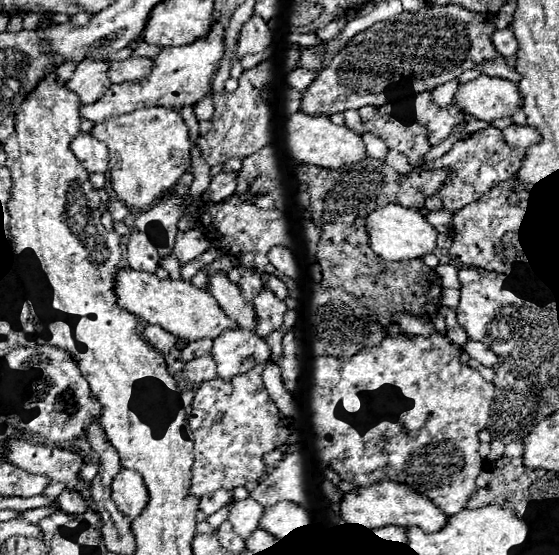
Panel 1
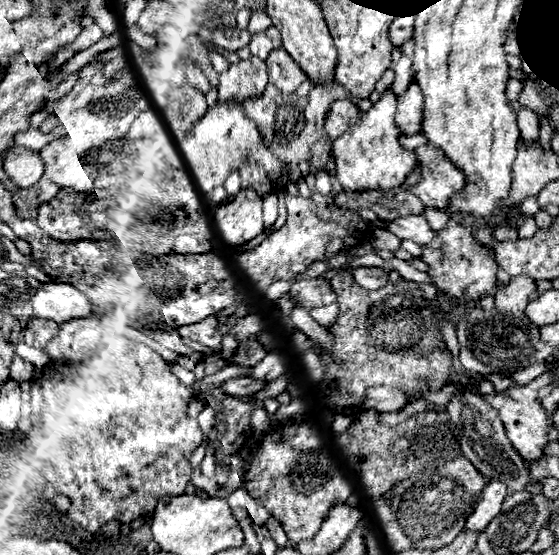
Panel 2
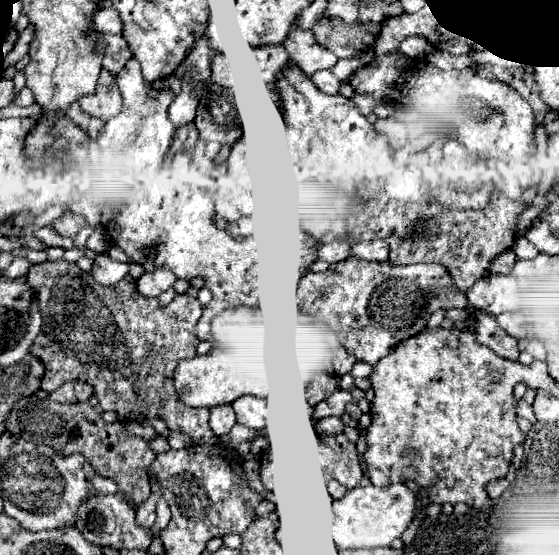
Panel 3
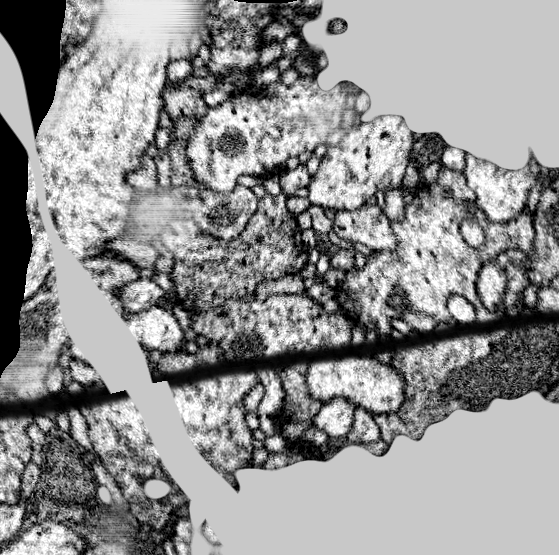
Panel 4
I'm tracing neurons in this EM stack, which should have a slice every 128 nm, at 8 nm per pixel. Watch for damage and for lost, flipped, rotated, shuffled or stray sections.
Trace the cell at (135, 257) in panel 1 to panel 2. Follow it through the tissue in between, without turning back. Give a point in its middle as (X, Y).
(370, 278)

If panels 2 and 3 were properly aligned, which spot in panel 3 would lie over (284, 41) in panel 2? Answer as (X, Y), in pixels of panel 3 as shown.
(277, 44)

